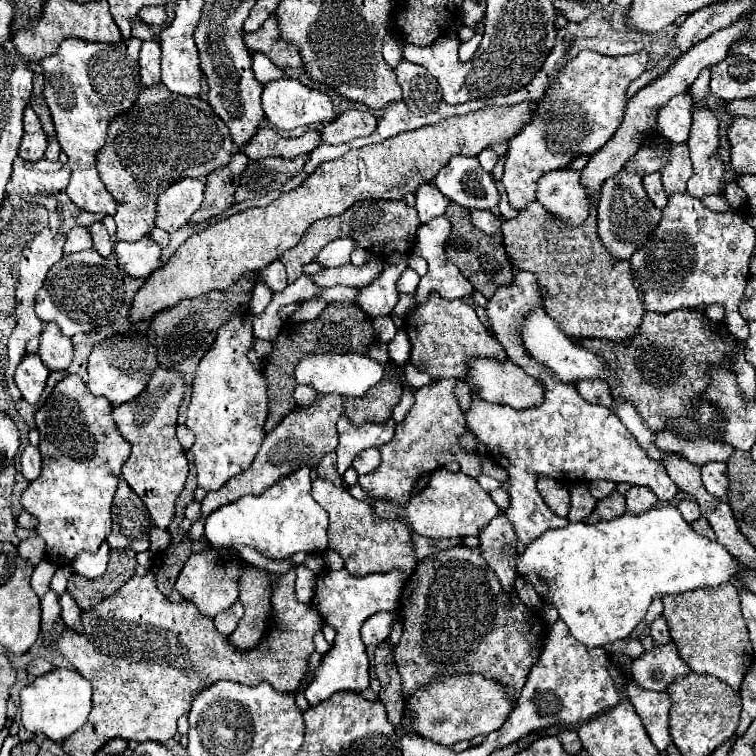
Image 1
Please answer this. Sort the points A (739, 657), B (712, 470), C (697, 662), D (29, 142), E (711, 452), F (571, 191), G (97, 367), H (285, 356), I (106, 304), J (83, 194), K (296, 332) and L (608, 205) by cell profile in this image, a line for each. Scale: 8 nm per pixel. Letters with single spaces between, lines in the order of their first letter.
A C
B
D
E
F
G
H K
I
J
L

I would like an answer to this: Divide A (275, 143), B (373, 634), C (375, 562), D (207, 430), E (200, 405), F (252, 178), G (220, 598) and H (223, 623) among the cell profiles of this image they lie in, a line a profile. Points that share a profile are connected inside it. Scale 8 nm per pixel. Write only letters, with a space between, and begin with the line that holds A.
A
B
C
D E
F
G
H

